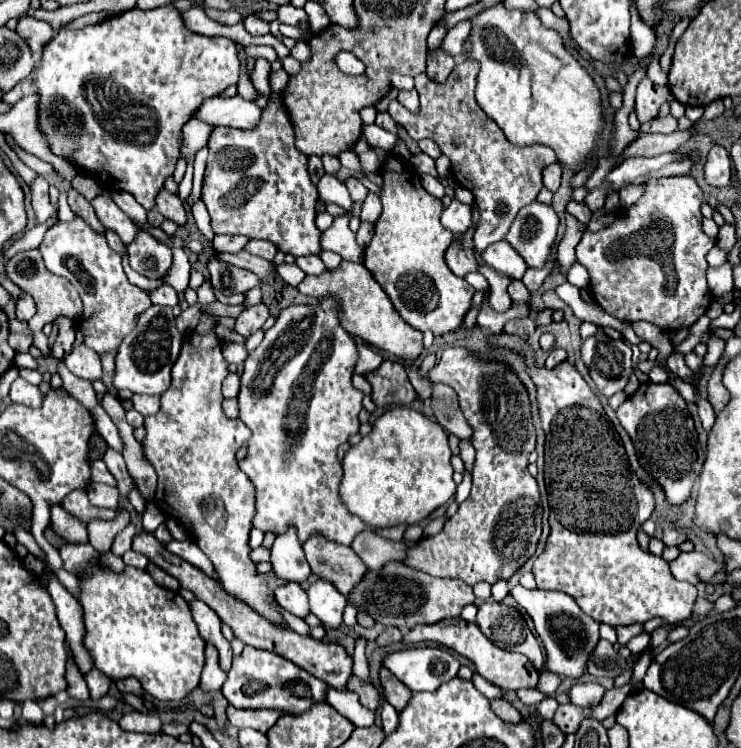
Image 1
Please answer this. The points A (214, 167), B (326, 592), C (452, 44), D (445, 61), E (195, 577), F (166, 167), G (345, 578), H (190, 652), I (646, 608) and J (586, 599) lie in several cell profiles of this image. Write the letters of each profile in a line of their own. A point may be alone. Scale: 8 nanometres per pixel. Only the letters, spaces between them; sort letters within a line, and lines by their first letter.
A
B
C
D
E
F
G
H
I J

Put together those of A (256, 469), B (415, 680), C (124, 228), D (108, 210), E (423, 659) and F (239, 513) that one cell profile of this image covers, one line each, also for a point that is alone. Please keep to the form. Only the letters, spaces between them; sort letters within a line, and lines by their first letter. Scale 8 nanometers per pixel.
A
B E
C D
F

